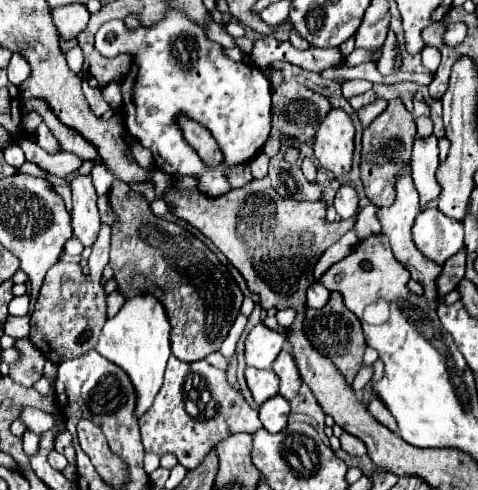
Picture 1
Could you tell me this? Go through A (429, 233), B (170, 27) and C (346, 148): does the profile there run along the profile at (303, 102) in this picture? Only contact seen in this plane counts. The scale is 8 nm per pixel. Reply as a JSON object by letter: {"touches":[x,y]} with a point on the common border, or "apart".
{"A":"apart","B":{"touches":[271,116]},"C":{"touches":[318,127]}}

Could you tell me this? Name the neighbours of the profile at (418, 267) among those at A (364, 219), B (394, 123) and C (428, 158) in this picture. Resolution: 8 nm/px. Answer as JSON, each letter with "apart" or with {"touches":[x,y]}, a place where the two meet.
{"A":{"touches":[379,220]},"B":{"touches":[394,186]},"C":{"touches":[415,187]}}

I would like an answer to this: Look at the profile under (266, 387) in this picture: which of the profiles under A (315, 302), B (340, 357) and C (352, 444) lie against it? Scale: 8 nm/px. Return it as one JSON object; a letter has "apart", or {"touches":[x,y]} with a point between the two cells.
{"A":"apart","B":"apart","C":"apart"}

